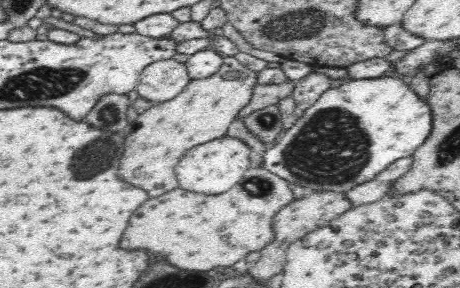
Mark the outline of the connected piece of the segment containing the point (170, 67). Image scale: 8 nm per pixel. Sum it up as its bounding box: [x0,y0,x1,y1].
[138,59,189,103]

